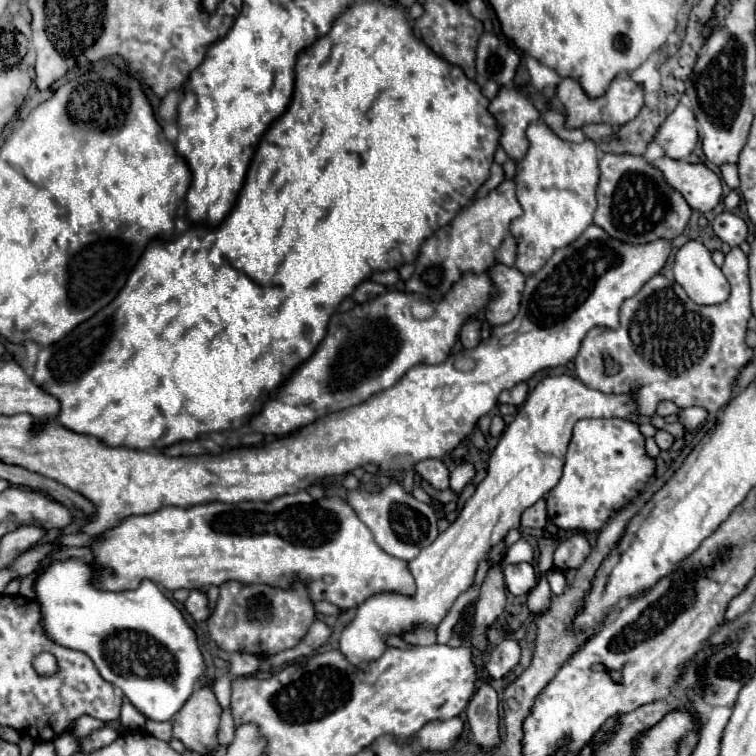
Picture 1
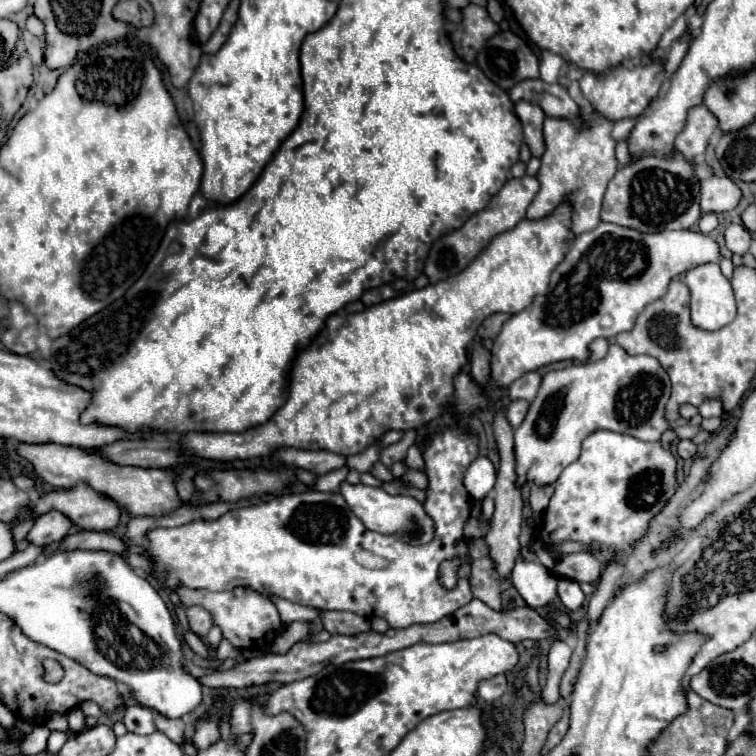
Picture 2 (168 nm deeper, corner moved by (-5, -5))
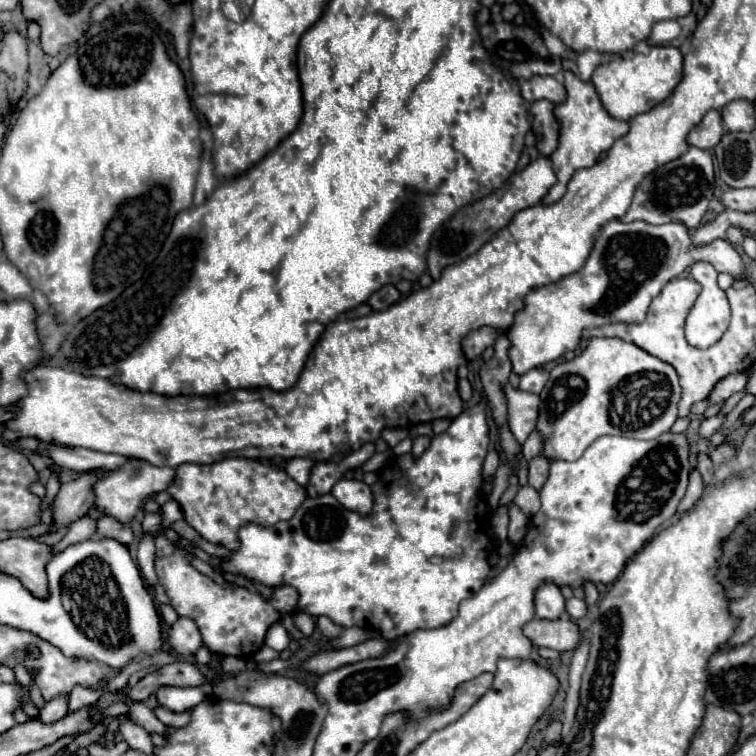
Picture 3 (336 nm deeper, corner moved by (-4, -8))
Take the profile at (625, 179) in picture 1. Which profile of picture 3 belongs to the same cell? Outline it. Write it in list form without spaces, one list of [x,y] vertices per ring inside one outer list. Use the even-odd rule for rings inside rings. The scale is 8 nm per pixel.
[[[689,147],[675,161],[665,163],[663,167],[659,167],[653,173],[643,177],[643,181],[635,189],[631,207],[617,221],[623,221],[623,223],[645,221],[651,225],[679,221],[687,229],[695,229],[695,227],[699,227],[705,211],[709,209],[711,199],[713,199],[713,161],[711,161],[711,155],[703,149]]]

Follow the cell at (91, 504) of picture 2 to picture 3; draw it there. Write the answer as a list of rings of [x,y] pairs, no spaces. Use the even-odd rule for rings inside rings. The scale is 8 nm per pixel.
[[[131,459],[121,469],[111,471],[109,475],[105,475],[103,479],[93,483],[95,509],[99,511],[99,515],[109,515],[109,517],[117,519],[119,523],[131,523],[137,509],[149,495],[165,491],[169,487],[169,483],[173,481],[173,471],[175,469],[171,469],[171,467],[155,467],[151,463]]]

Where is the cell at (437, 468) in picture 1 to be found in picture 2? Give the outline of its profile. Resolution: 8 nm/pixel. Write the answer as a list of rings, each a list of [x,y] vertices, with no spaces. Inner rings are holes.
[[[454,424],[454,426],[446,426],[442,428],[432,444],[424,450],[424,468],[426,468],[426,476],[428,476],[428,488],[426,488],[426,498],[422,502],[426,514],[434,520],[434,538],[428,542],[428,544],[422,544],[422,546],[412,546],[412,544],[406,544],[402,542],[400,534],[378,534],[378,532],[370,532],[352,512],[350,508],[346,506],[342,494],[330,494],[330,492],[306,492],[306,494],[286,494],[282,498],[274,498],[266,504],[258,504],[258,506],[246,506],[246,508],[238,508],[238,510],[230,510],[228,514],[220,516],[218,520],[196,520],[196,522],[190,522],[186,526],[178,526],[178,528],[156,528],[156,530],[150,530],[148,532],[148,540],[150,540],[150,546],[148,546],[148,552],[156,558],[154,564],[156,564],[156,574],[154,576],[162,576],[166,580],[166,586],[168,588],[176,588],[180,584],[186,584],[190,588],[206,588],[206,590],[232,590],[236,586],[248,586],[256,592],[268,592],[268,594],[274,594],[274,596],[280,596],[280,598],[286,598],[290,602],[296,602],[296,604],[302,604],[302,606],[312,606],[312,608],[320,608],[320,610],[346,610],[346,612],[354,612],[358,616],[364,616],[364,618],[374,618],[374,616],[380,616],[384,618],[390,628],[408,628],[412,624],[430,624],[430,622],[436,622],[436,620],[442,620],[444,616],[456,612],[458,608],[466,606],[474,596],[472,596],[472,590],[470,590],[470,564],[468,564],[468,544],[464,542],[464,536],[462,536],[462,530],[464,530],[464,524],[468,522],[470,518],[470,508],[472,508],[472,496],[468,494],[466,496],[466,488],[462,484],[462,478],[464,478],[464,472],[466,468],[478,458],[478,436],[472,434],[464,424]],[[360,550],[370,550],[374,554],[382,554],[388,558],[388,568],[384,570],[368,570],[364,566],[360,566],[356,560],[354,560],[354,554],[360,552]],[[444,560],[460,560],[460,566],[458,566],[458,580],[456,580],[456,586],[452,590],[446,590],[442,584],[440,584],[440,564]]]

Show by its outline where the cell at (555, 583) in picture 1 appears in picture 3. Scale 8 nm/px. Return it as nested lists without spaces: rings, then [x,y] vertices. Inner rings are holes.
[[[571,597],[565,601],[567,603],[567,613],[571,619],[581,619],[585,613],[587,613],[587,605],[583,599],[579,597]]]

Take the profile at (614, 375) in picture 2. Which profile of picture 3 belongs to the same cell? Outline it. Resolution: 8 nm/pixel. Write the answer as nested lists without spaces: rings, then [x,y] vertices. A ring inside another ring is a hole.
[[[593,337],[589,341],[589,347],[579,357],[575,357],[573,361],[559,363],[551,371],[549,381],[545,383],[545,389],[541,391],[539,397],[541,405],[535,431],[539,431],[543,437],[541,455],[547,455],[547,461],[555,459],[575,461],[601,435],[621,435],[651,441],[667,433],[677,419],[677,401],[681,397],[681,387],[677,373],[669,363],[645,353],[643,349],[627,341],[615,337],[613,339]]]

